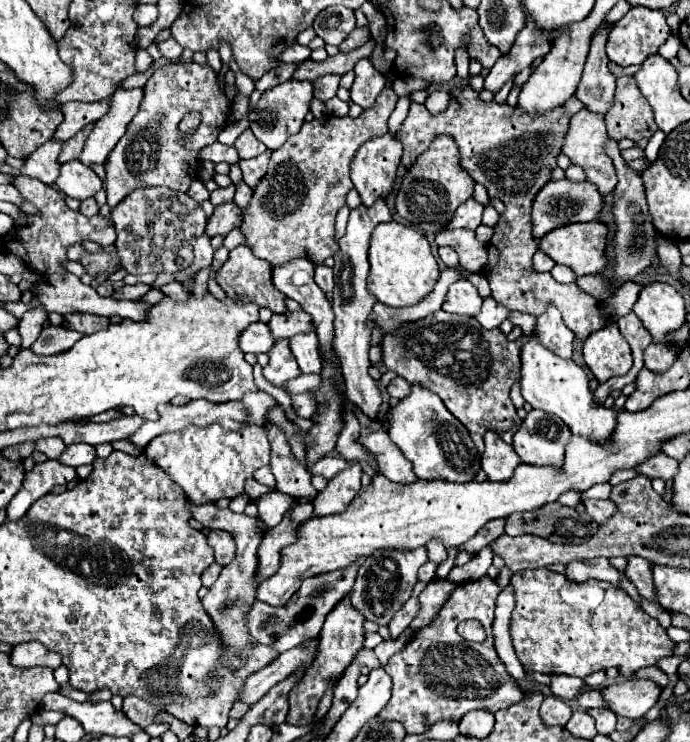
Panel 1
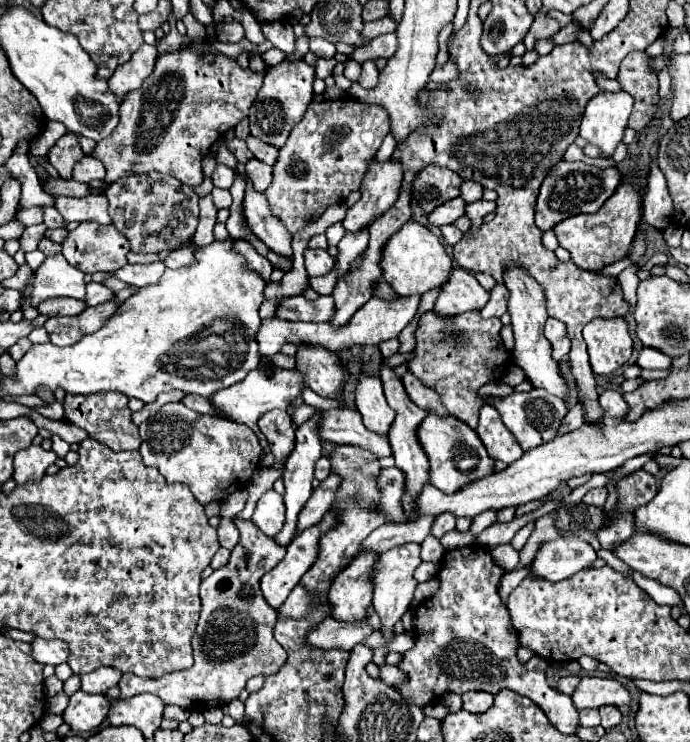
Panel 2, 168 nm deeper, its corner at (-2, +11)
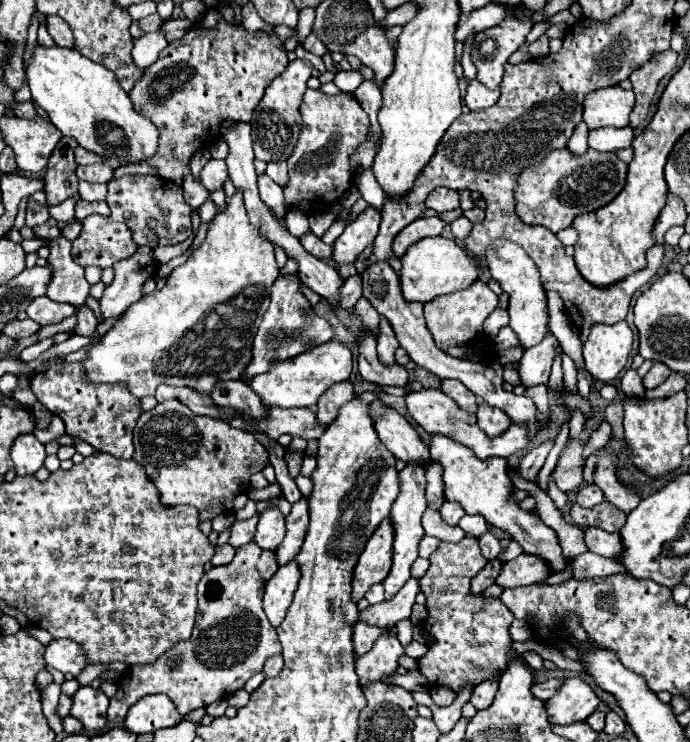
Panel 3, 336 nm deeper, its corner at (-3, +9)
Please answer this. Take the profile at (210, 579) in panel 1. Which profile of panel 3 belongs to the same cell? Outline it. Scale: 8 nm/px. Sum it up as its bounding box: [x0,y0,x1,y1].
[212,543,236,565]

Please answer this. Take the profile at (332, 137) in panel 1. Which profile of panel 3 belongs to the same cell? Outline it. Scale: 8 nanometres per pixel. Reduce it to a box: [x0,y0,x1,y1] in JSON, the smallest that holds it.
[284,89,370,213]

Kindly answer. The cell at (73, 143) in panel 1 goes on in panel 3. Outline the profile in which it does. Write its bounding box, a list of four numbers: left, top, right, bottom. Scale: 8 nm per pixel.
[44,137,78,205]

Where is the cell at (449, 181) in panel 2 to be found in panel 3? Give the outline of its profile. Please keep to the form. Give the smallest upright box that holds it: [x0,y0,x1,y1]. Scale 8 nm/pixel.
[426,187,460,213]

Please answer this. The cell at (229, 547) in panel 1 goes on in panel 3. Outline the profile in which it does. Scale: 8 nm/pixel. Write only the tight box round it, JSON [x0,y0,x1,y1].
[228,515,258,547]

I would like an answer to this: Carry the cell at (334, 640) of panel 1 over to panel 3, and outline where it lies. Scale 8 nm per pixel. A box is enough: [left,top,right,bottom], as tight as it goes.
[352,517,394,601]

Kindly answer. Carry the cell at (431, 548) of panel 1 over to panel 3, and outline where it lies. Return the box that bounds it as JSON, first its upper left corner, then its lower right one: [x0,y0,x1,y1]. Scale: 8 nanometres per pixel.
[440,501,464,525]

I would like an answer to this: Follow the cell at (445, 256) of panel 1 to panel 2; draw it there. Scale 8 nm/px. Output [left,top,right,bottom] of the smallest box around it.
[441,225,463,247]

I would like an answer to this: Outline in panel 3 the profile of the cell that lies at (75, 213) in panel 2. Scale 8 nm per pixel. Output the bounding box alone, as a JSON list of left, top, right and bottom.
[76,201,110,221]

